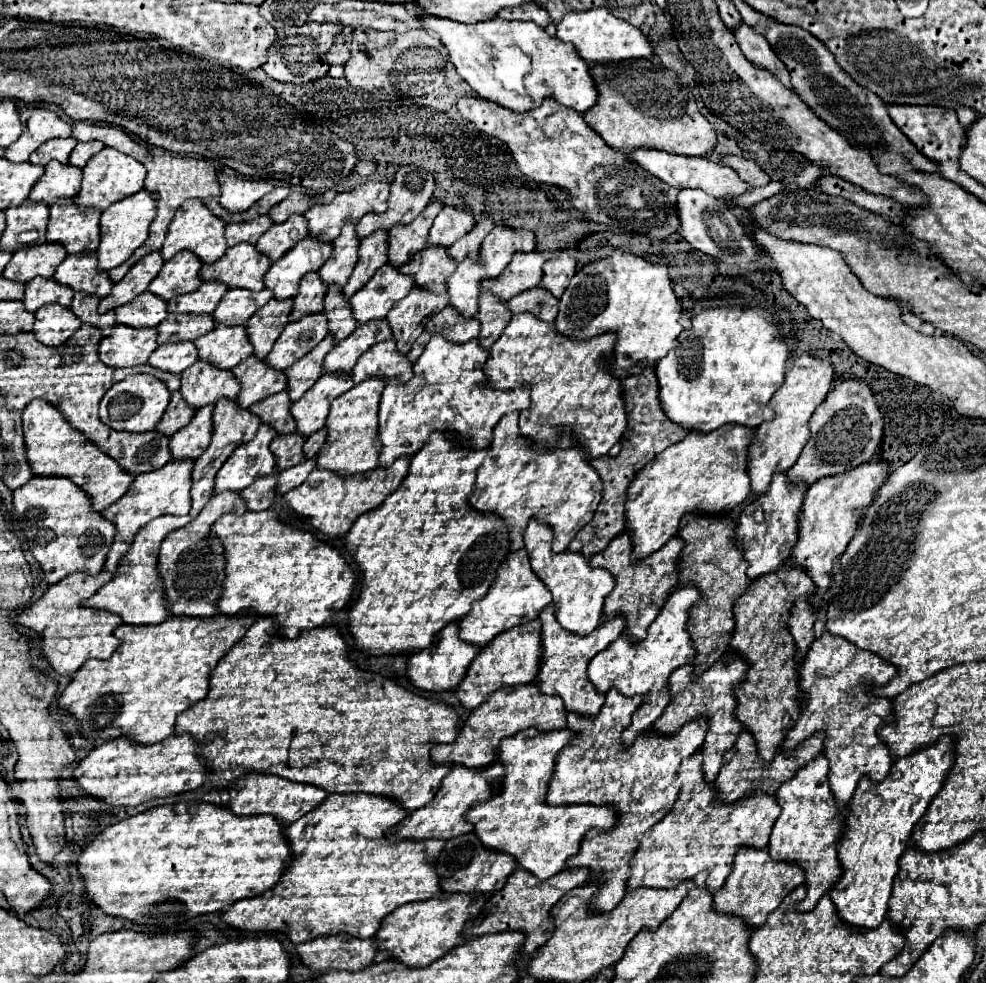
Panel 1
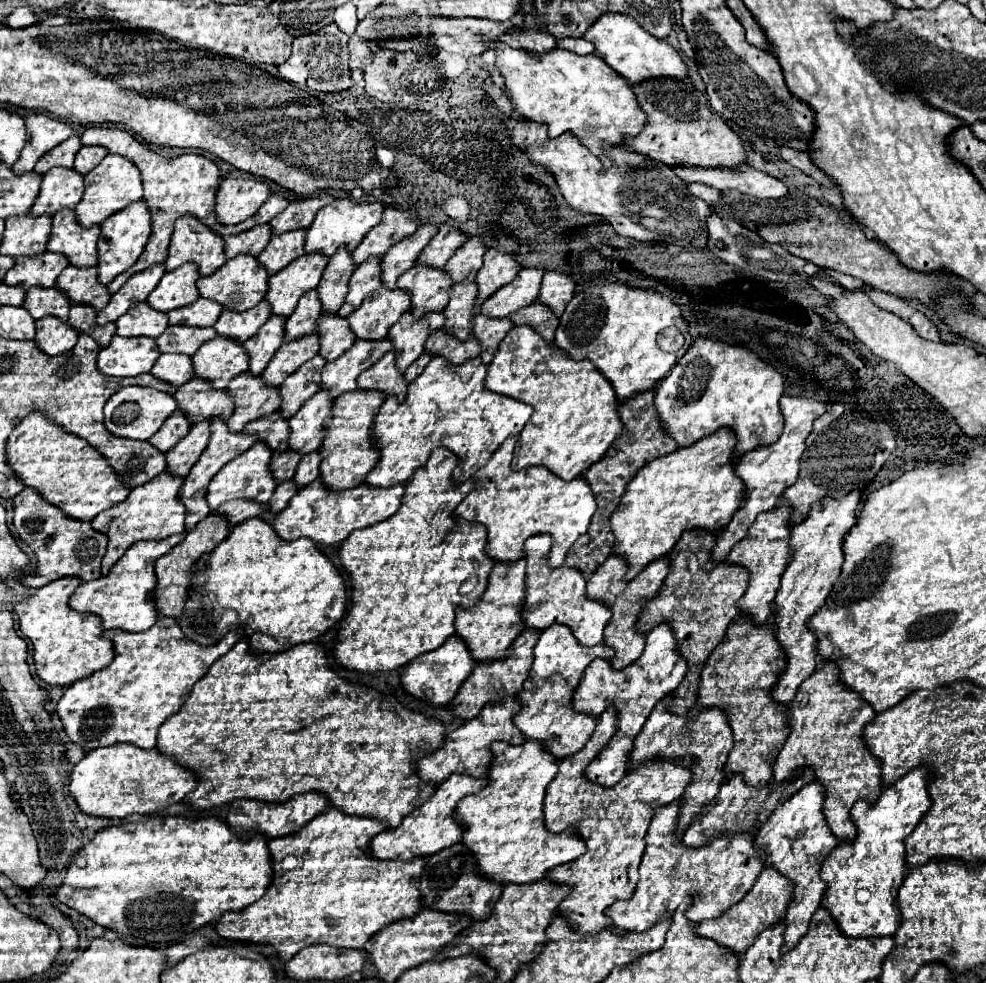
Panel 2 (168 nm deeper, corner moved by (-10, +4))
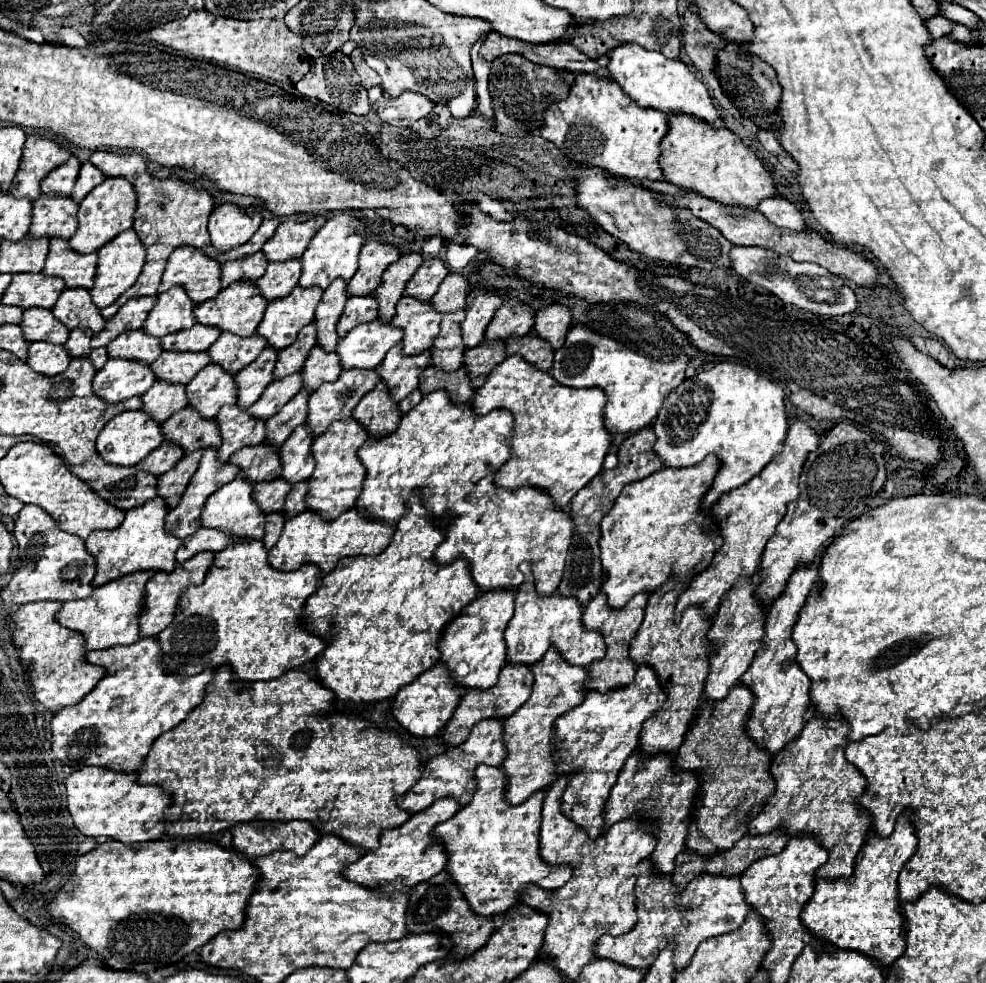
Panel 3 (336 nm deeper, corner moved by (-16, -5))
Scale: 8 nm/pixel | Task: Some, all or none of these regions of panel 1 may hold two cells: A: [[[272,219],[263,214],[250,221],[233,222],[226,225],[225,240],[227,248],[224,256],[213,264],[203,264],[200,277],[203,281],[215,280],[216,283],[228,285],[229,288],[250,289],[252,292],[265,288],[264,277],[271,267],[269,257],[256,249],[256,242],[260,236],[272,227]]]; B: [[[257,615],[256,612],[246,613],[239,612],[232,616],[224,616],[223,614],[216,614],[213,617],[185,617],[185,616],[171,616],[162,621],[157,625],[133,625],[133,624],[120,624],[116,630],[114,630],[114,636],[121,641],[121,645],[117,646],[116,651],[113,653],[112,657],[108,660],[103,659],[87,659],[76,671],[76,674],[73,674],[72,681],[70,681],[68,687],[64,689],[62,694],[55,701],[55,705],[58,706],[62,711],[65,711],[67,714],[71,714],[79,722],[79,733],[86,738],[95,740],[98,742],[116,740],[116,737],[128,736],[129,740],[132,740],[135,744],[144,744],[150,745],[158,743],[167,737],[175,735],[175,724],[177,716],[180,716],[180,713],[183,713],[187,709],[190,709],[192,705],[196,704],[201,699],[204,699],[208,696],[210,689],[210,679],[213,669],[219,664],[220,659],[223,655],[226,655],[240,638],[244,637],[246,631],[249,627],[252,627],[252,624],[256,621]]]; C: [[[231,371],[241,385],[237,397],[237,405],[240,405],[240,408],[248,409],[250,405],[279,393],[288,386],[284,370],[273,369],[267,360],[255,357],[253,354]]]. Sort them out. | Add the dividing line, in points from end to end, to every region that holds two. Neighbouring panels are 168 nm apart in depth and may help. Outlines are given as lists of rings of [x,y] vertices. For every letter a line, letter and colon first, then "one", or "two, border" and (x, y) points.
A: two, border (254, 246), (243, 241), (227, 247)
B: one
C: one

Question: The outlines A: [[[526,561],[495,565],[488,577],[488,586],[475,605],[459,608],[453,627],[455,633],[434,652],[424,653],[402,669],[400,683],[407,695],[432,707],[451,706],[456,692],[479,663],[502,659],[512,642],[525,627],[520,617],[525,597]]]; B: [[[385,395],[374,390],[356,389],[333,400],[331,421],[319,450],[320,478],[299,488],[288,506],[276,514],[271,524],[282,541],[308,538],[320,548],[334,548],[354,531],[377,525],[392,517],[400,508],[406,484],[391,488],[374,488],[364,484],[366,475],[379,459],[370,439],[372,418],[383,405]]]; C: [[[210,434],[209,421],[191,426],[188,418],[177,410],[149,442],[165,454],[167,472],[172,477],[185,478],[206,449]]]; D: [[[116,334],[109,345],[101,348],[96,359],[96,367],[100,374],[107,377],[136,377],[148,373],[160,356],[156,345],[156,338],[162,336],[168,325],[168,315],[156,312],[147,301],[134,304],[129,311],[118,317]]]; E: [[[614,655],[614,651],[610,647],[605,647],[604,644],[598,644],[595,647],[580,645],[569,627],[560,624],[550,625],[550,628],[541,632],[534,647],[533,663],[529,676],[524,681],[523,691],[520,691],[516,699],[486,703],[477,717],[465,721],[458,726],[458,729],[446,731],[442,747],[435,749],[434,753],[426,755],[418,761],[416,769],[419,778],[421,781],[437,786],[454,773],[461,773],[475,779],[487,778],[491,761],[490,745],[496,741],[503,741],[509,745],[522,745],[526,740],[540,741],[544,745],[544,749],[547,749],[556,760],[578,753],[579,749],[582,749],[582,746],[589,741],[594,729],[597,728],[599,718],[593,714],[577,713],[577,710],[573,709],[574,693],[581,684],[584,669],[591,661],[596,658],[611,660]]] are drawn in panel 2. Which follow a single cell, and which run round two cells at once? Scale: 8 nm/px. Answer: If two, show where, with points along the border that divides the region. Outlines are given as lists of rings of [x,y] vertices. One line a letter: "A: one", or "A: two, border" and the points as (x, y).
A: two, border (453, 636), (457, 636), (463, 642), (469, 654), (477, 661)
B: two, border (319, 478), (328, 488), (337, 491), (363, 484)
C: two, border (191, 426), (186, 434), (164, 453)
D: two, border (115, 334), (122, 336), (150, 336), (155, 339)
E: two, border (516, 699), (518, 709), (511, 718), (511, 721), (526, 739)

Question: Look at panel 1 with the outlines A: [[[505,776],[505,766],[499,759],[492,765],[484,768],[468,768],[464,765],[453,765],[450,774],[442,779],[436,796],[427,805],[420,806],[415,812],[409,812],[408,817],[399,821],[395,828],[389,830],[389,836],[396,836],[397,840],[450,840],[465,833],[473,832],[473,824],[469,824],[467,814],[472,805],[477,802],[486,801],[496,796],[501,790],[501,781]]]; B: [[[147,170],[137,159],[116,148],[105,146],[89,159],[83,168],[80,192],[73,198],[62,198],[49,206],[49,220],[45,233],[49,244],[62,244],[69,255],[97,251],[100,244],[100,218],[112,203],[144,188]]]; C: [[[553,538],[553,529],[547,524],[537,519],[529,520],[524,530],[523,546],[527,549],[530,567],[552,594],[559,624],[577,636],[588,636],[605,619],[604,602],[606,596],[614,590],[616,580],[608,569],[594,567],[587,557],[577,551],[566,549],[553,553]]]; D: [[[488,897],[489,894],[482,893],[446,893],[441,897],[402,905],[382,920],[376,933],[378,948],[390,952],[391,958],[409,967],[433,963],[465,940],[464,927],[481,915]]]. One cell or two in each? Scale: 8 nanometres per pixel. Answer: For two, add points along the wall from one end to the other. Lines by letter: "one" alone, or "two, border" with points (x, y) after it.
A: one
B: two, border (73, 198), (73, 202), (77, 206), (94, 207), (101, 212)
C: one
D: one

